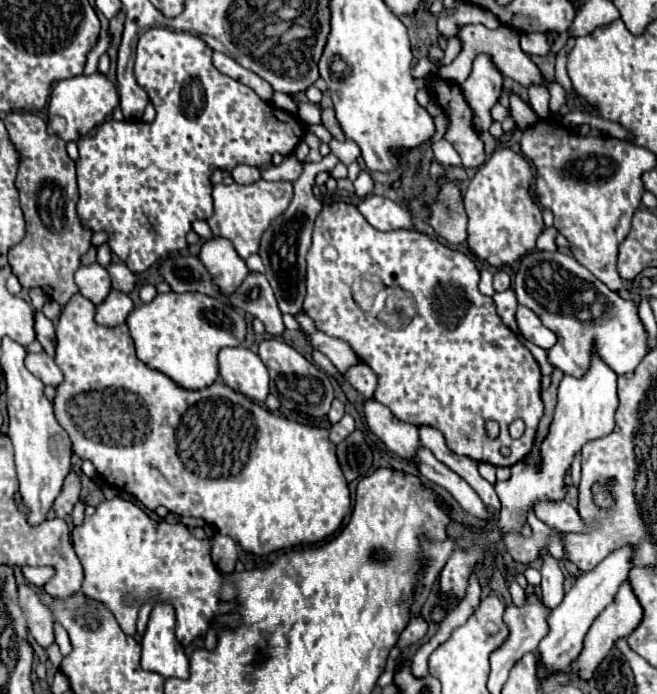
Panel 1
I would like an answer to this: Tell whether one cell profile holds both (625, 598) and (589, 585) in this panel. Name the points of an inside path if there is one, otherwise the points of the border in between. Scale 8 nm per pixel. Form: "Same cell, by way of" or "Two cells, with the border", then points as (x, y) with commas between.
Two cells, with the border (572, 664), (582, 652), (590, 627), (598, 618), (598, 615), (612, 603), (620, 585), (628, 579)

